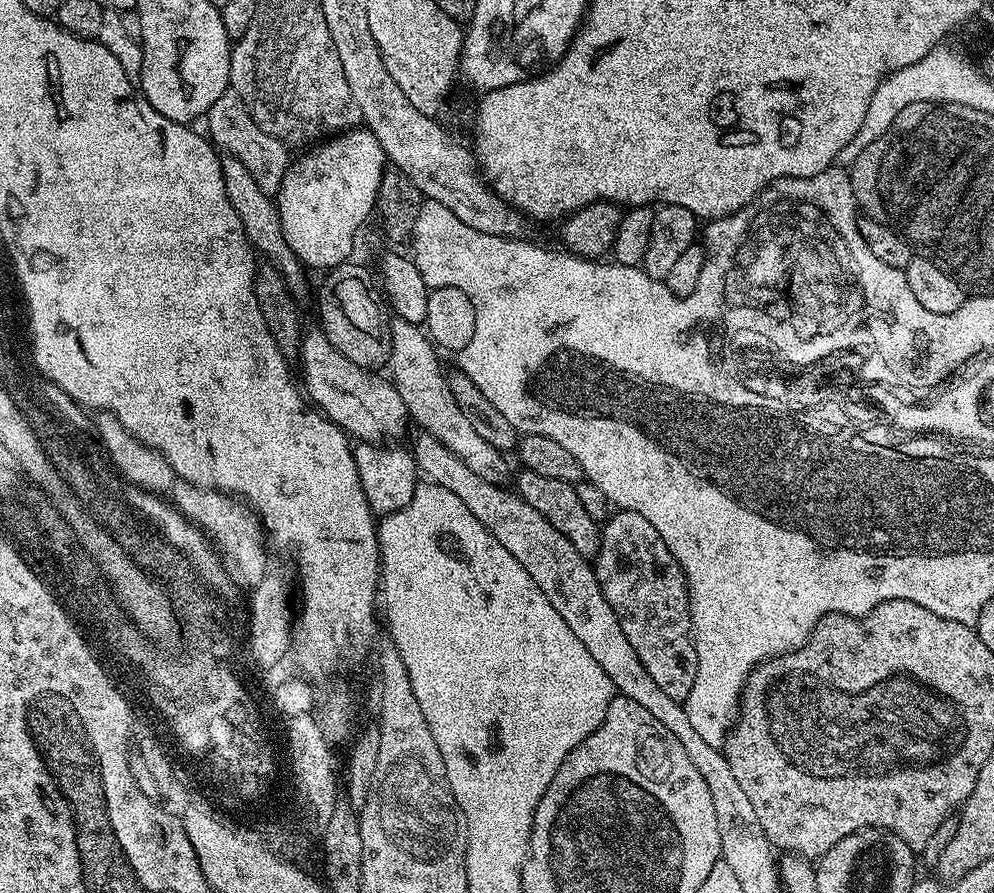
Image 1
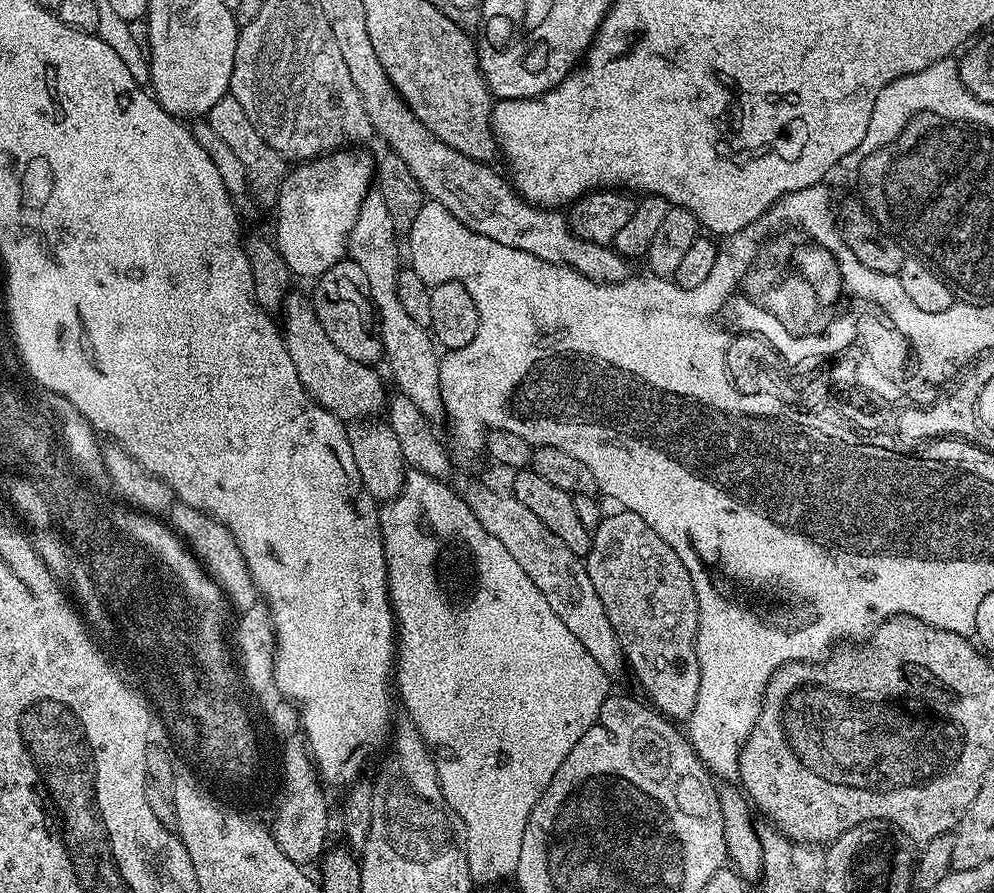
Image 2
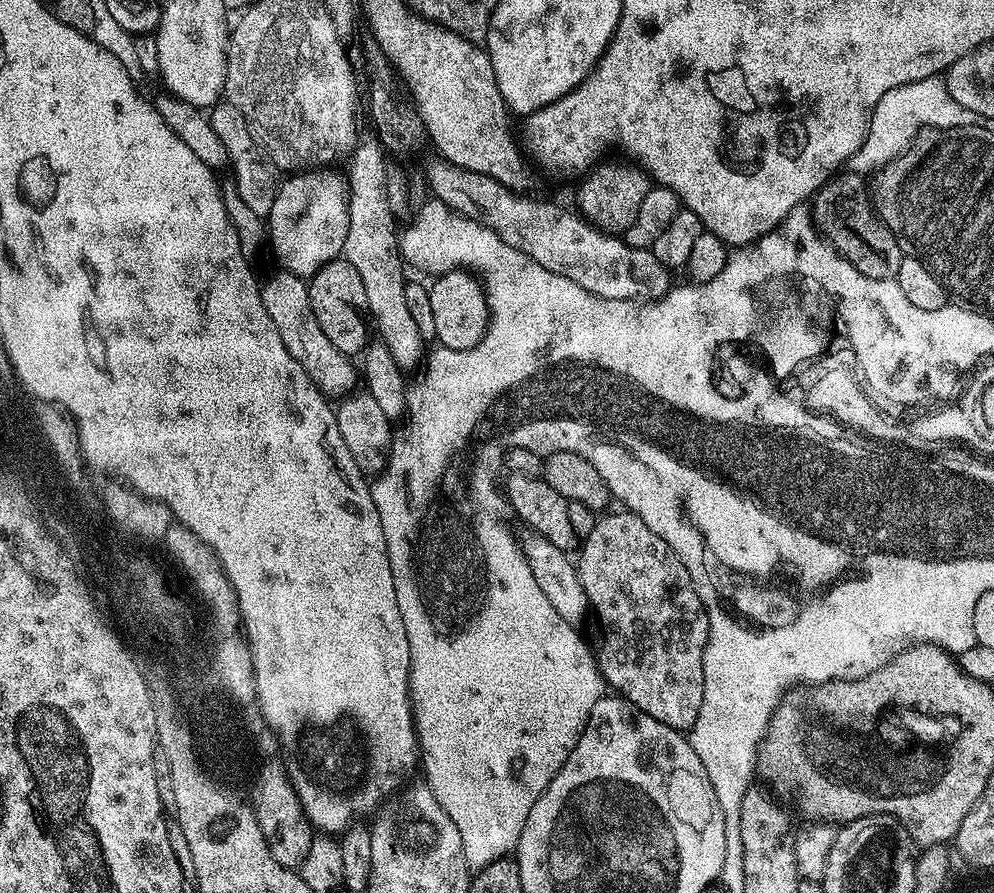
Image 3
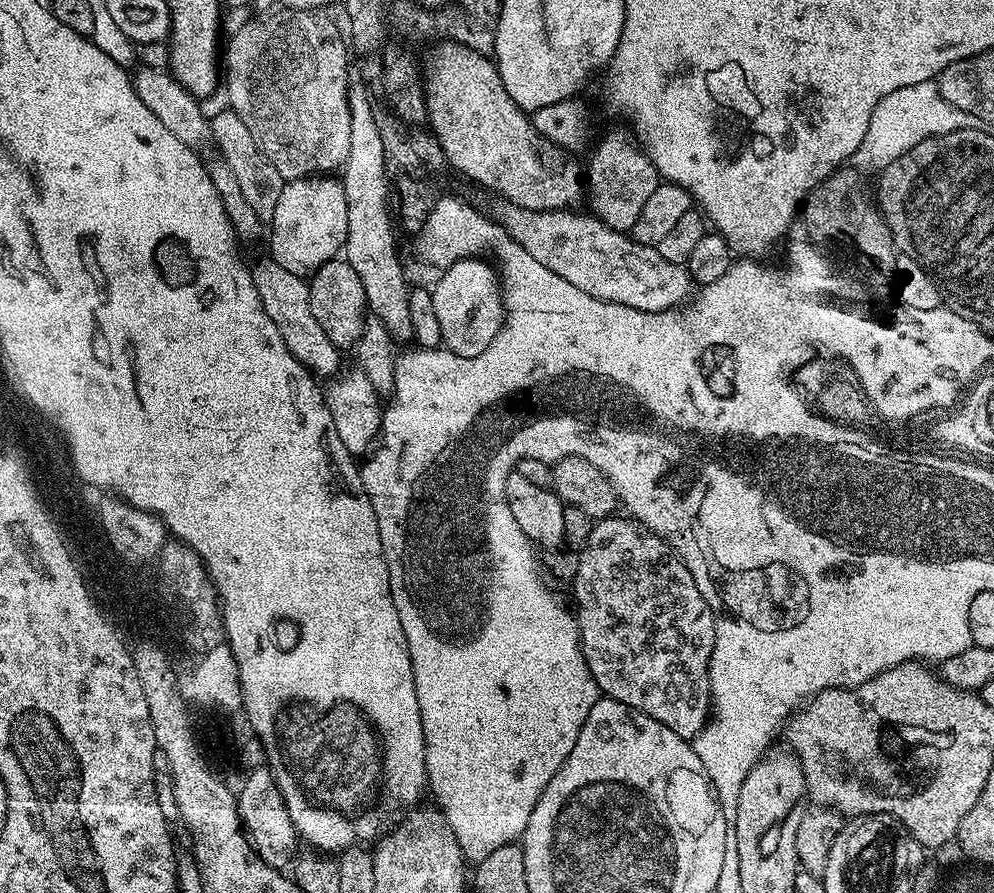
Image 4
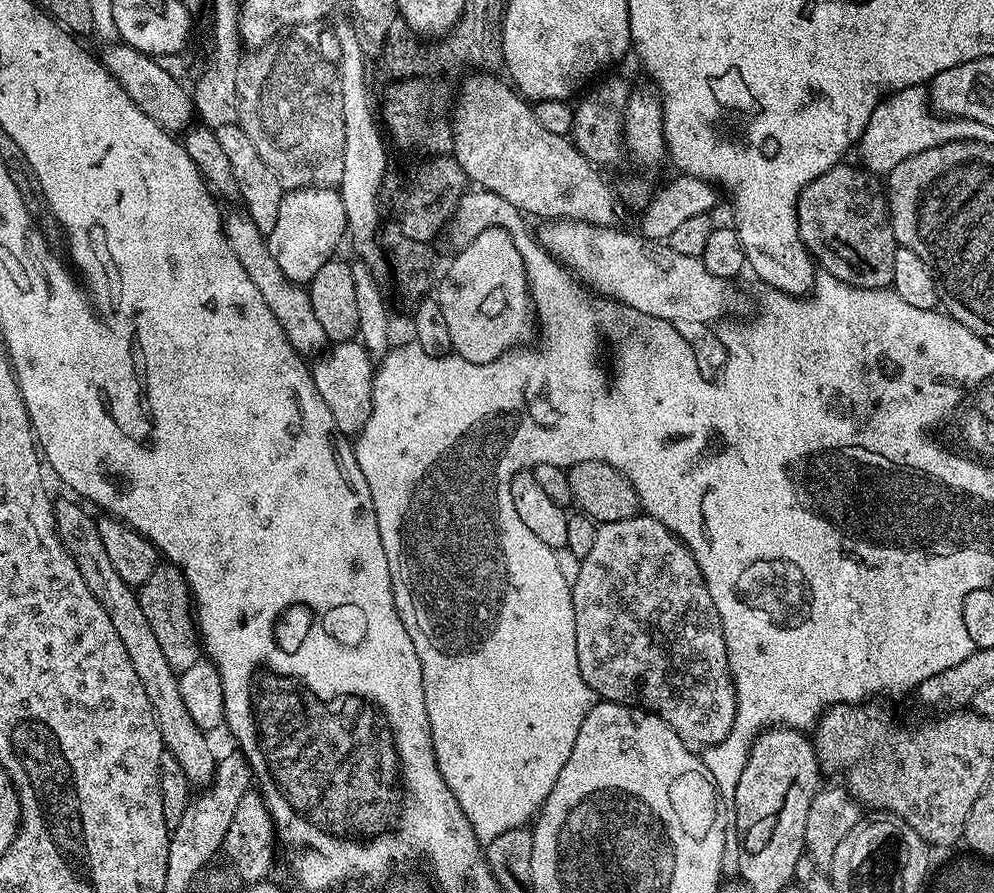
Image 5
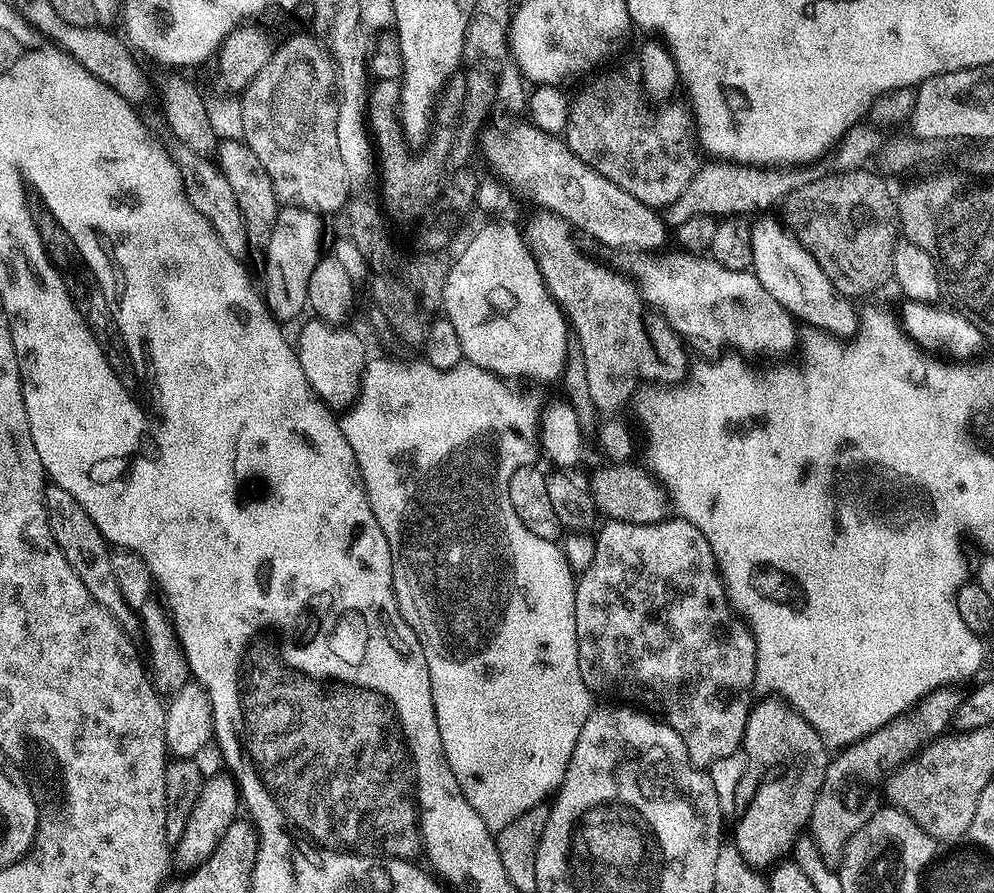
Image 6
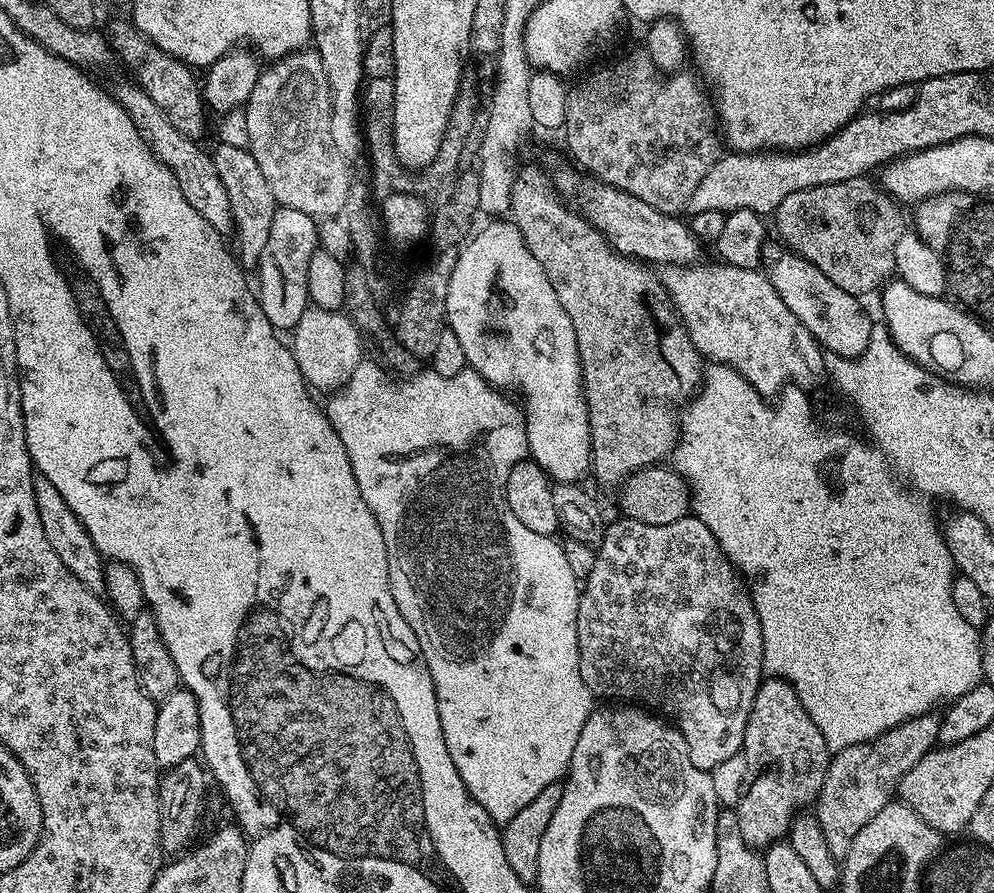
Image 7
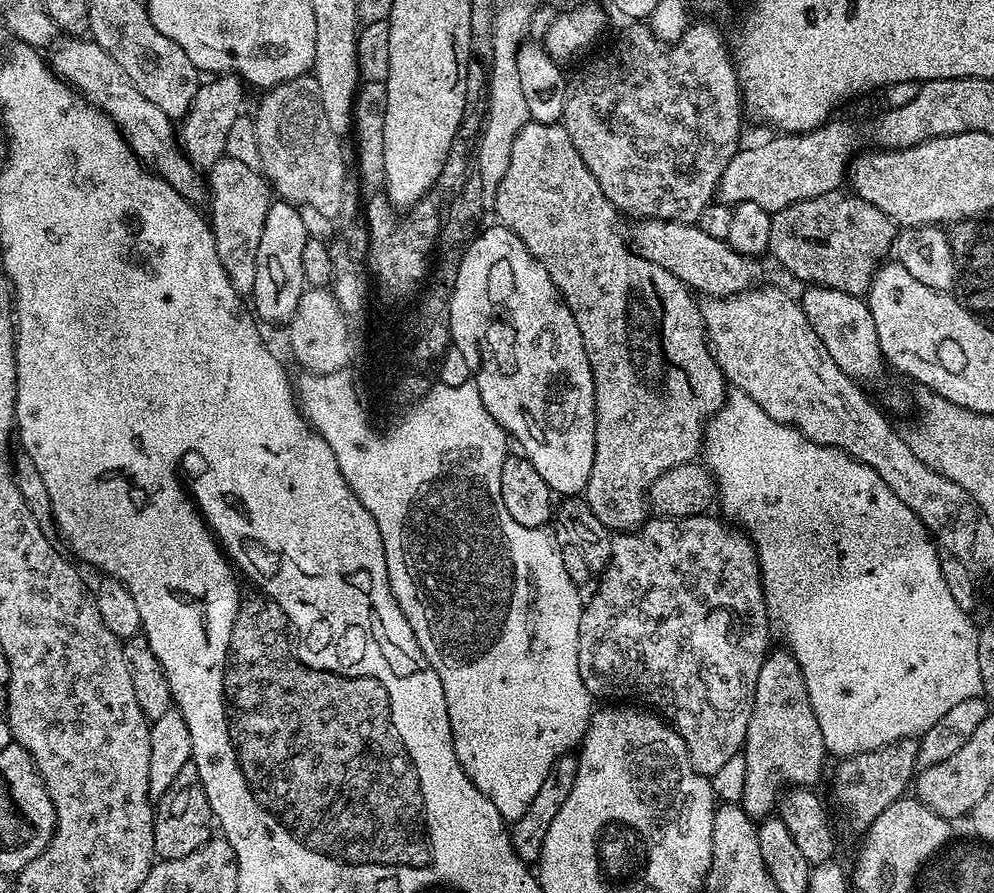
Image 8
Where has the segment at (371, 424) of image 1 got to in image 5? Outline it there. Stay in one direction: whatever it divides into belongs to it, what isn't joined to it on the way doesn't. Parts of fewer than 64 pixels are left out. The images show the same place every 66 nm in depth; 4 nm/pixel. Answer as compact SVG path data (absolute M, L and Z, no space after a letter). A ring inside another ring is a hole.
M243 210L227 213L224 216L224 233L230 250L234 250L234 258L242 262L250 282L254 282L254 286L258 286L258 291L262 293L262 298L266 298L266 306L270 306L274 318L278 318L278 326L282 326L290 346L294 346L294 350L305 358L323 353L329 338L326 330L322 330L318 318L314 318L314 306L310 306L307 287L295 284L293 280L286 278L286 274L282 274L278 262L274 262L274 254L270 254L267 239L258 230L258 226L254 226L248 213Z

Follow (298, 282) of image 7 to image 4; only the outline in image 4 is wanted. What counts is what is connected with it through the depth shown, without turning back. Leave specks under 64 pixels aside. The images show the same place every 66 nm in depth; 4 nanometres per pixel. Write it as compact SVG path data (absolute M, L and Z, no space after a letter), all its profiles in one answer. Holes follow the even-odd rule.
M317 174L314 176L304 176L301 180L289 180L285 183L282 194L278 194L278 206L274 206L274 218L270 222L270 236L272 232L272 252L271 259L277 260L282 266L286 266L286 270L290 270L290 274L298 274L305 278L311 277L312 273L318 271L326 262L337 259L341 255L344 239L348 233L348 223L346 222L346 194L344 193L343 183L339 179L333 178L328 174Z

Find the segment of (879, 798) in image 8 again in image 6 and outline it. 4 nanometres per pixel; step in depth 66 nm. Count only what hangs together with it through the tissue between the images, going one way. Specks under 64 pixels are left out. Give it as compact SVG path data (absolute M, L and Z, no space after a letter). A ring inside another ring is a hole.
M943 686L927 692L907 712L890 718L886 726L874 730L858 742L849 744L846 750L829 759L828 769L818 790L818 798L814 802L814 810L807 826L810 839L818 846L818 854L822 854L822 862L826 862L826 866L839 869L840 859L844 857L850 838L854 838L854 834L858 834L858 830L862 830L862 826L866 826L868 819L875 814L878 801L868 784L879 785L880 771L888 774L899 768L909 756L937 740L947 729L944 728L947 724L953 723L962 699L962 692L956 688L958 687Z

